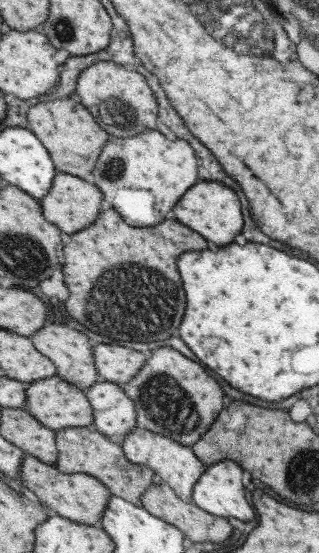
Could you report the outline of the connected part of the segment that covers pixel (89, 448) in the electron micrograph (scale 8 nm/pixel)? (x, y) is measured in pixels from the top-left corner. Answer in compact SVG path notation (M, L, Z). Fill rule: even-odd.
M72 427L55 430L57 460L55 468L65 474L85 473L94 477L109 489L111 495L122 498L132 505L140 506L139 497L152 483L155 473L144 465L130 463L118 443L112 443L108 436L89 427Z

